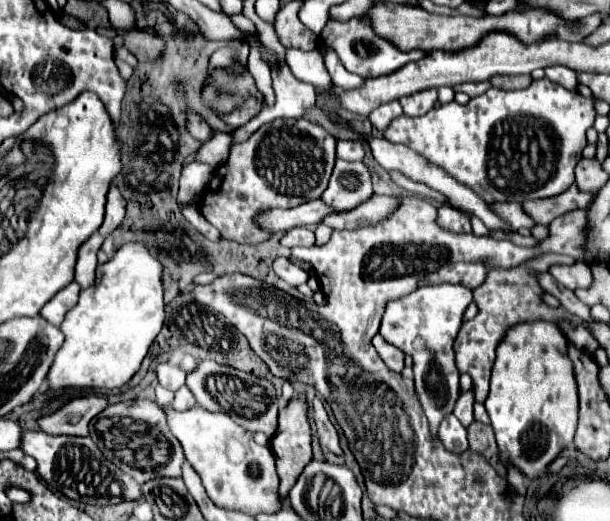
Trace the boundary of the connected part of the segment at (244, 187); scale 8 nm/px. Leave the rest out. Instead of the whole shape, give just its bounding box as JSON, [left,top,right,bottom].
[200,118,336,244]

